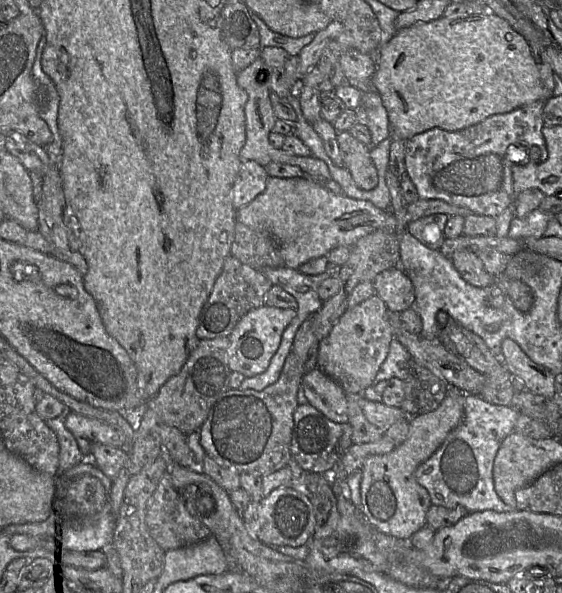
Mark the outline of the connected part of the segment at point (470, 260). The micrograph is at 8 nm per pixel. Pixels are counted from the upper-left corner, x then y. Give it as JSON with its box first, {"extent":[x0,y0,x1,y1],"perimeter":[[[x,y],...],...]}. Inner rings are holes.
{"extent":[450,249,494,288],"perimeter":[[[468,249],[452,253],[450,260],[460,276],[470,285],[485,288],[494,283],[494,277],[483,267],[476,253]]]}

